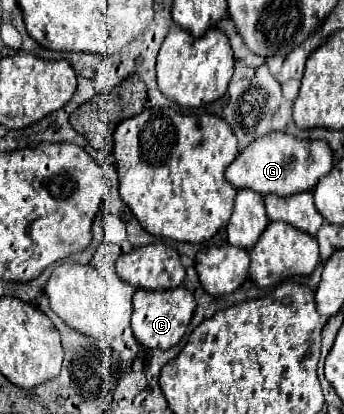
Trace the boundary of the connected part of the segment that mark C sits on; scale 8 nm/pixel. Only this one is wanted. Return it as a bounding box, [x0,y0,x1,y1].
[131,287,195,349]

